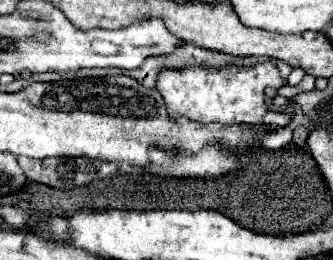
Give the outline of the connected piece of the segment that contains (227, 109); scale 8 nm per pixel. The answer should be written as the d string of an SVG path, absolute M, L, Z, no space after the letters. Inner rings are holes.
M259 63L251 69L211 69L211 67L191 67L191 69L165 69L159 73L157 91L163 95L169 115L183 115L191 121L209 125L257 125L267 127L269 131L277 131L291 123L291 115L275 113L265 107L265 89L281 87L283 79L279 69L273 63Z

